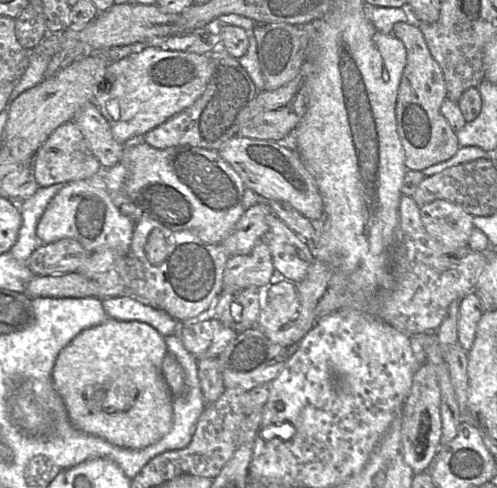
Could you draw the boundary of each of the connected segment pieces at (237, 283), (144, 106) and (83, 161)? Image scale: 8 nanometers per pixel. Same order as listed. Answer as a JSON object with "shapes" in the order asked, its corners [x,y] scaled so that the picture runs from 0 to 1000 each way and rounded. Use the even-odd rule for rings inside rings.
{"shapes":[[[[525,492],[499,520],[461,529],[451,553],[447,592],[537,586],[551,555],[543,510]]],[[[298,94],[213,139],[211,172],[189,211],[219,252],[229,285],[254,299],[384,217],[410,189],[427,145],[416,113]]],[[[147,248],[113,262],[76,303],[64,332],[68,367],[80,385],[179,367],[203,344],[199,330],[179,305],[169,277]]]]}

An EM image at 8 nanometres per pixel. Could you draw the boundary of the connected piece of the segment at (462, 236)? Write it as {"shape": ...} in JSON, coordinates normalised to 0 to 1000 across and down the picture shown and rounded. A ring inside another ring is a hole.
{"shape":[[[879,408],[845,426],[847,453],[873,490],[903,508],[942,504],[952,445],[926,420]]]}

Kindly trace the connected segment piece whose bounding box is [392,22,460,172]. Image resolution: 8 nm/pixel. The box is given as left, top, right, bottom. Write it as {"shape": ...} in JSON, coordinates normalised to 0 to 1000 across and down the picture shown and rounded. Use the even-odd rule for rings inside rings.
{"shape":[[[801,45],[789,70],[811,86],[819,107],[795,223],[799,270],[815,309],[817,344],[849,352],[911,322],[926,297],[918,273],[887,232],[887,215],[899,201],[893,152],[869,117],[851,68],[833,45]]]}

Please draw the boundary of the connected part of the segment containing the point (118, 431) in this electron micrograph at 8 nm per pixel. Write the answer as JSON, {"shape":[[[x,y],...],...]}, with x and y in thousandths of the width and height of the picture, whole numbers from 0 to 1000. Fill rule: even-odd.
{"shape":[[[217,650],[207,662],[163,678],[123,715],[103,762],[107,793],[125,816],[145,871],[256,920],[290,918],[340,887],[350,861],[348,809],[326,766],[326,740],[336,723],[330,693],[290,660]]]}

